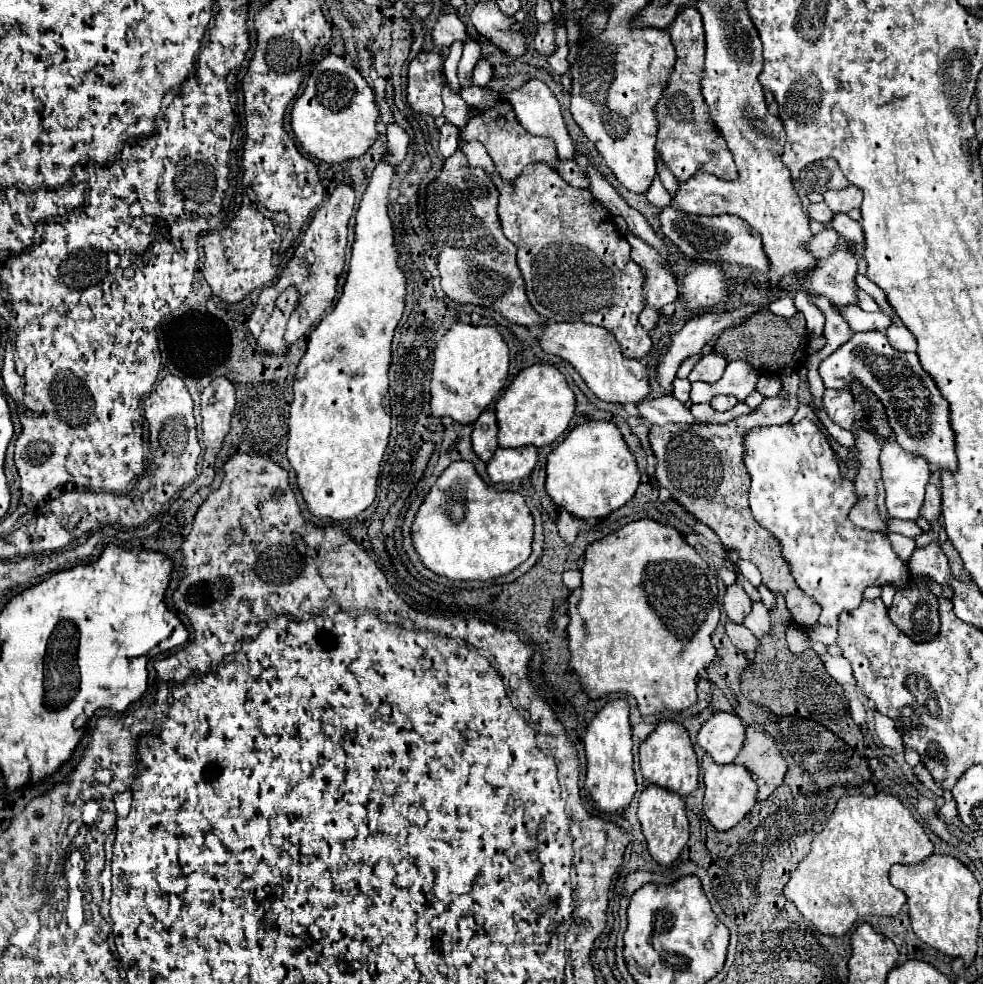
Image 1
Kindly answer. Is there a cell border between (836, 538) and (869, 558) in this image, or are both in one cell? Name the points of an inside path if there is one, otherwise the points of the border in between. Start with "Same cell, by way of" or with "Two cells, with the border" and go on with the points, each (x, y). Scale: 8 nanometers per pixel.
Same cell, by way of (865, 559)

